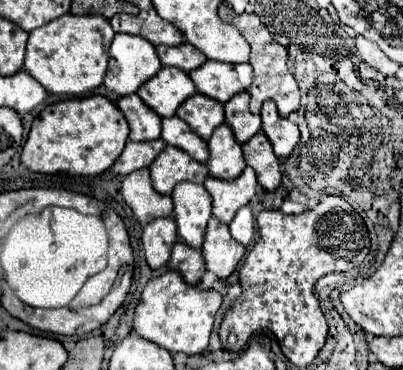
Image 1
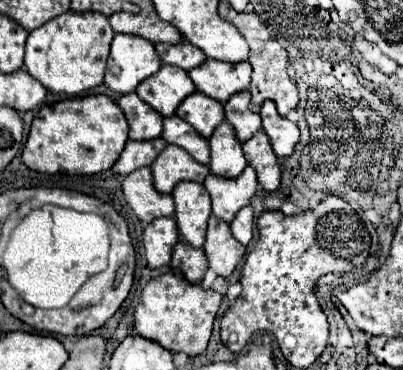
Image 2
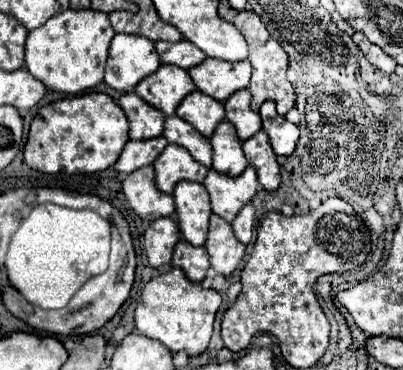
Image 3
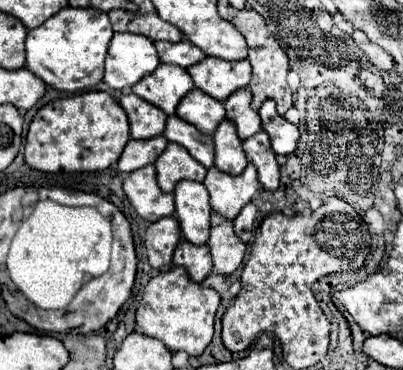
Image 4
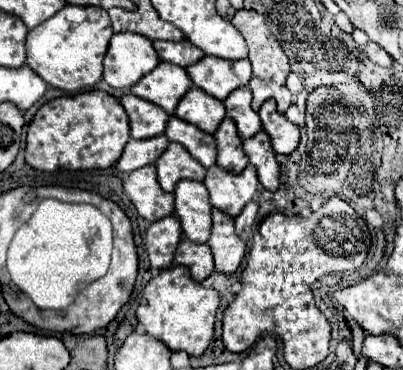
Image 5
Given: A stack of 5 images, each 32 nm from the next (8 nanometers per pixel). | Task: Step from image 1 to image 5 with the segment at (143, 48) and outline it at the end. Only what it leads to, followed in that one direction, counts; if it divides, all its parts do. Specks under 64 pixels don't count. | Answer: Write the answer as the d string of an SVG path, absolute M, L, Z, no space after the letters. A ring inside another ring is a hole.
M124 32L114 34L104 56L104 80L120 90L128 90L158 64L156 50L146 36Z

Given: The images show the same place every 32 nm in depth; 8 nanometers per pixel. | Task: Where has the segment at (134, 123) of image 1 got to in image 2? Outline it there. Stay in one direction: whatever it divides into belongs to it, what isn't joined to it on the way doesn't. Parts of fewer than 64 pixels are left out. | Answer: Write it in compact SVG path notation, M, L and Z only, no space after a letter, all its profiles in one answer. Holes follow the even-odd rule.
M130 92L128 96L122 96L118 100L118 106L126 114L126 120L130 124L130 140L154 140L162 134L162 116L148 104L144 104L136 92Z

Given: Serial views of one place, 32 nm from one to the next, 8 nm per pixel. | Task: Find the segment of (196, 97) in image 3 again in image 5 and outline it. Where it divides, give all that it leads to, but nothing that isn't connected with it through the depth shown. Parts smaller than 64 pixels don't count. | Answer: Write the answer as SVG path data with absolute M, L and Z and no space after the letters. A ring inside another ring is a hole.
M190 88L174 112L178 118L198 126L200 130L214 134L226 116L226 108L214 96L208 96L202 88Z

